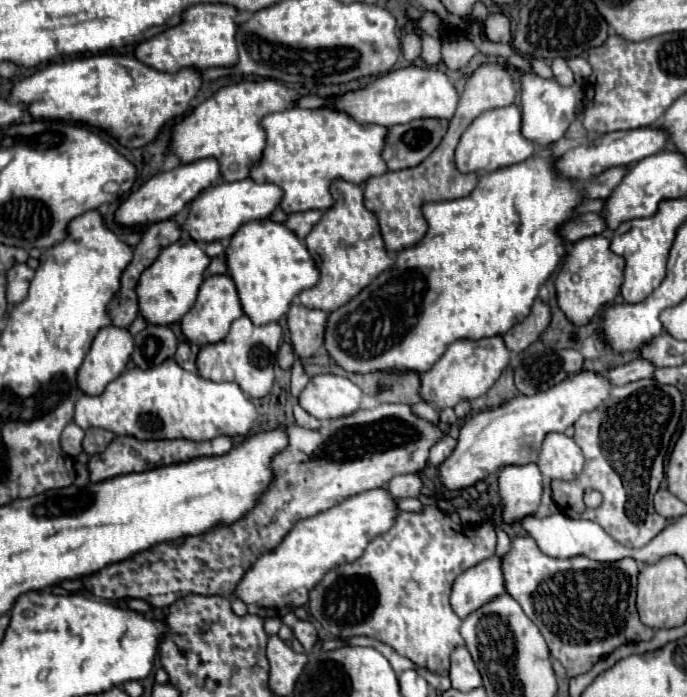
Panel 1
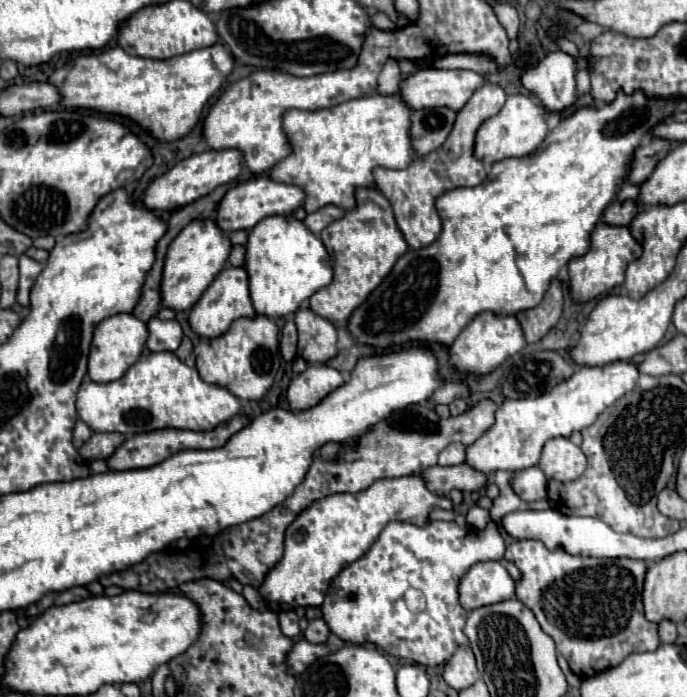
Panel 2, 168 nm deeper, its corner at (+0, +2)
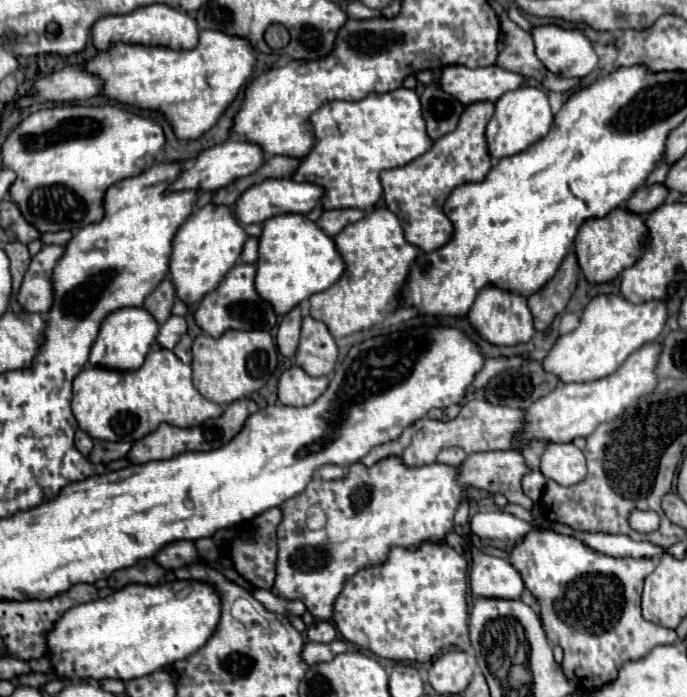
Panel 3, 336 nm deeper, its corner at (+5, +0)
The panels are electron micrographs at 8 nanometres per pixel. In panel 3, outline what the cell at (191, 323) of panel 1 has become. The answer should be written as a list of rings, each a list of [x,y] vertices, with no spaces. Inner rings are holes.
[[[238,262],[234,268],[230,268],[228,276],[224,276],[218,288],[200,302],[198,310],[194,312],[196,324],[210,336],[222,336],[226,330],[272,330],[278,316],[274,310],[270,312],[270,304],[264,302],[254,290],[254,276],[256,268],[252,264]]]

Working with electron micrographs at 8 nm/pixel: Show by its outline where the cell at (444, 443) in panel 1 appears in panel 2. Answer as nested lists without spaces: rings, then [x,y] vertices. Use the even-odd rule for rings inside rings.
[[[455,442],[455,444],[449,444],[441,454],[439,454],[439,464],[441,466],[455,466],[455,464],[461,464],[465,462],[465,446]]]

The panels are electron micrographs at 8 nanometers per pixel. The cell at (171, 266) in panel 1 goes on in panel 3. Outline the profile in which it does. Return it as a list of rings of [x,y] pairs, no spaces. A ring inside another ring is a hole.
[[[206,204],[204,208],[194,210],[188,220],[178,228],[172,240],[170,276],[176,288],[176,296],[184,304],[198,304],[208,292],[212,292],[220,284],[224,274],[236,264],[246,238],[248,236],[240,222],[234,218],[232,208]]]

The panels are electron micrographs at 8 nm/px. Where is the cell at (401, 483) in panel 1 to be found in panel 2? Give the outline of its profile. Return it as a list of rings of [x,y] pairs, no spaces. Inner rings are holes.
[[[467,462],[457,466],[433,466],[421,474],[427,480],[429,490],[439,494],[449,494],[453,488],[457,490],[483,490],[489,482],[489,474],[475,470]]]

